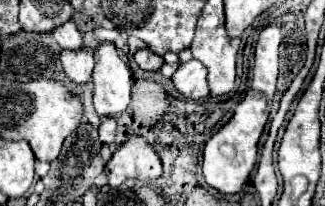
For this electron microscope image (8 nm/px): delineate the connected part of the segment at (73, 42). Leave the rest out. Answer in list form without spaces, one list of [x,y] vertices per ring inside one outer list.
[[[66,21],[64,25],[60,25],[58,29],[54,29],[54,39],[58,41],[58,45],[62,49],[82,49],[84,47],[84,41],[82,41],[82,35],[80,31],[76,29],[74,21]]]

